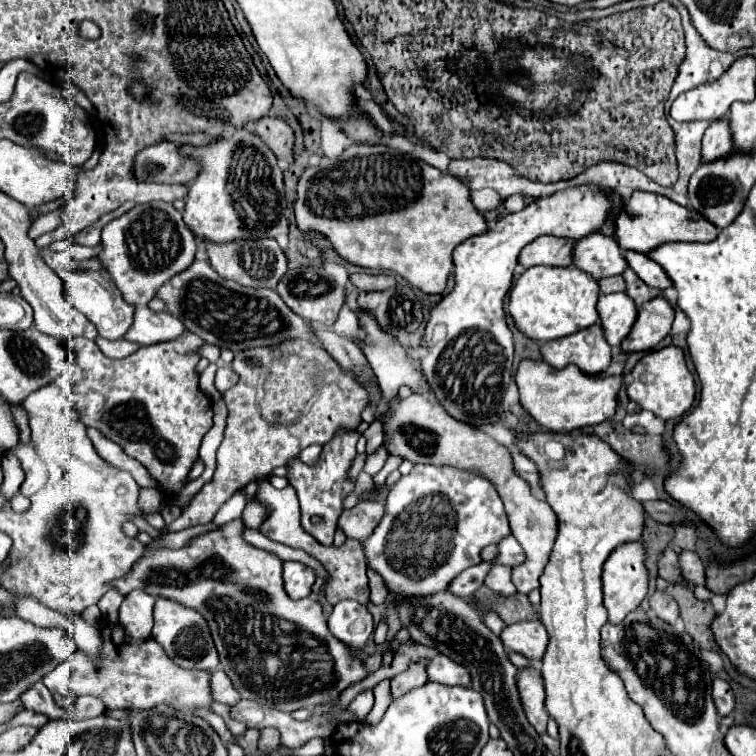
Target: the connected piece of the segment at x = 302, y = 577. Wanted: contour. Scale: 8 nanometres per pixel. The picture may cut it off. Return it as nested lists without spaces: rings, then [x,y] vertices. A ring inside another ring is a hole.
[[[288,560],[284,562],[284,590],[292,600],[300,600],[310,596],[314,584],[314,570],[302,562]]]

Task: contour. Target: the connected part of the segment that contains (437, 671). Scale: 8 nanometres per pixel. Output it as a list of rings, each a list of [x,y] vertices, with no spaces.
[[[436,656],[428,660],[428,676],[432,682],[440,682],[446,686],[470,686],[468,670],[448,656]]]

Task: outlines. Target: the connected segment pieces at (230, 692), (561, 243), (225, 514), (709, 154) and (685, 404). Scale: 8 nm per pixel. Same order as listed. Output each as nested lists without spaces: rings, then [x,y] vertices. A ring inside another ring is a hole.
[[[222,670],[212,672],[210,684],[212,684],[212,694],[216,696],[216,702],[224,702],[224,704],[234,706],[236,700],[240,700],[238,690],[232,686],[232,682],[228,680],[228,676]]]
[[[538,236],[526,248],[522,248],[518,262],[524,268],[546,264],[546,266],[570,266],[576,240],[556,238],[556,236]]]
[[[238,490],[238,492],[234,492],[234,494],[222,504],[222,508],[216,512],[216,516],[214,516],[212,522],[218,526],[222,526],[226,524],[228,520],[234,520],[236,516],[242,516],[244,506],[246,506],[246,494],[244,494],[244,490]]]
[[[728,120],[712,122],[702,138],[702,158],[706,162],[712,162],[720,156],[728,156],[732,148],[734,142],[732,142],[732,130],[728,126]]]
[[[666,346],[662,350],[654,350],[654,352],[644,354],[644,358],[634,366],[632,378],[634,378],[634,382],[630,382],[630,386],[626,388],[628,398],[632,398],[644,410],[650,410],[652,414],[656,414],[662,420],[680,418],[694,404],[696,382],[694,382],[692,372],[686,366],[686,358],[684,358],[682,348],[678,348],[678,346]]]

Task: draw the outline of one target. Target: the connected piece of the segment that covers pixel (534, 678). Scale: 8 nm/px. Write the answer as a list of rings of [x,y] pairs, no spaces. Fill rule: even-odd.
[[[532,662],[530,668],[518,670],[518,688],[524,712],[528,722],[536,728],[538,734],[546,734],[548,712],[544,706],[544,686],[540,676],[540,662]]]

